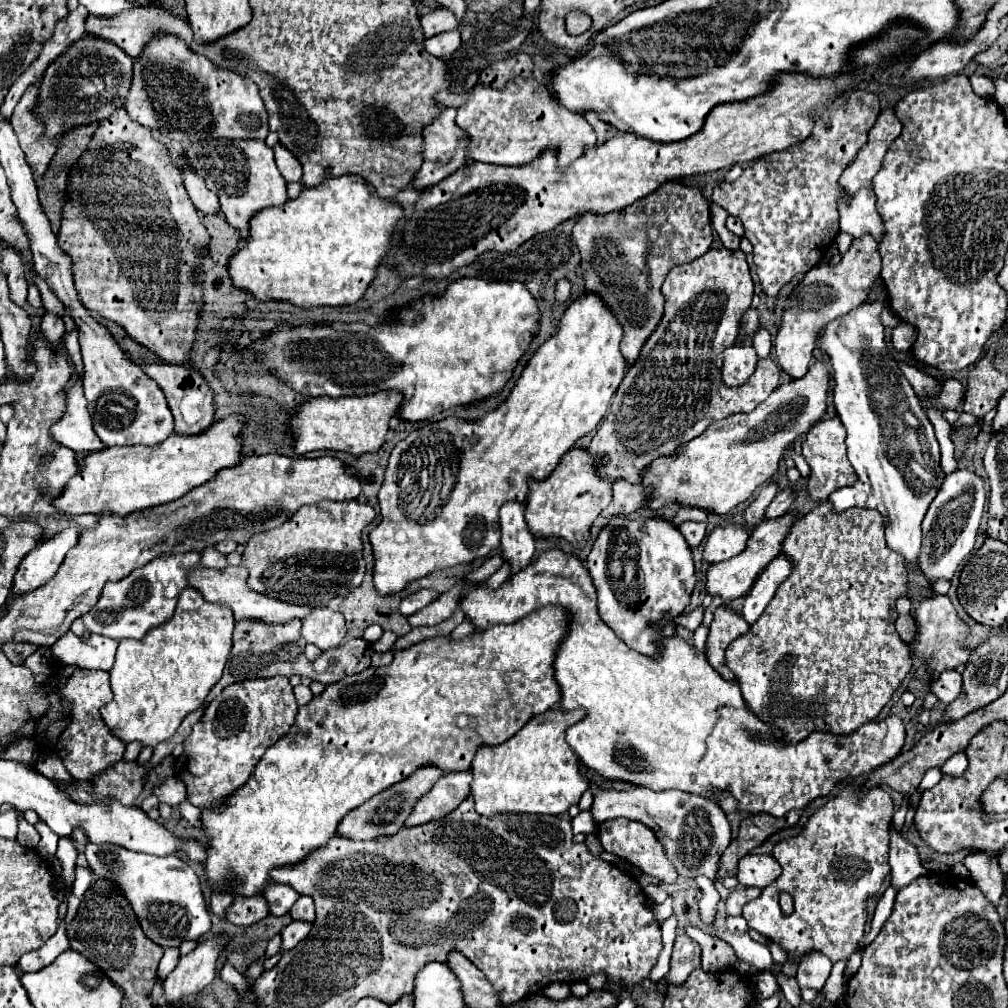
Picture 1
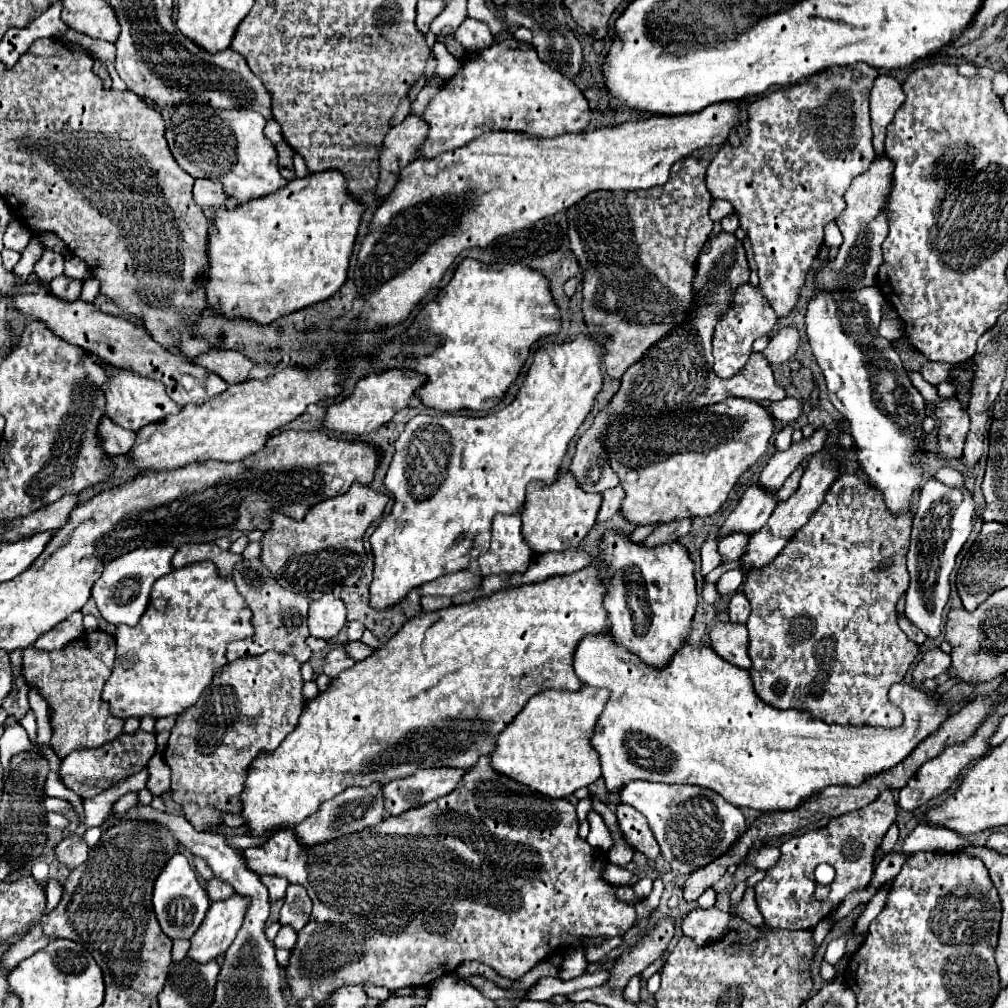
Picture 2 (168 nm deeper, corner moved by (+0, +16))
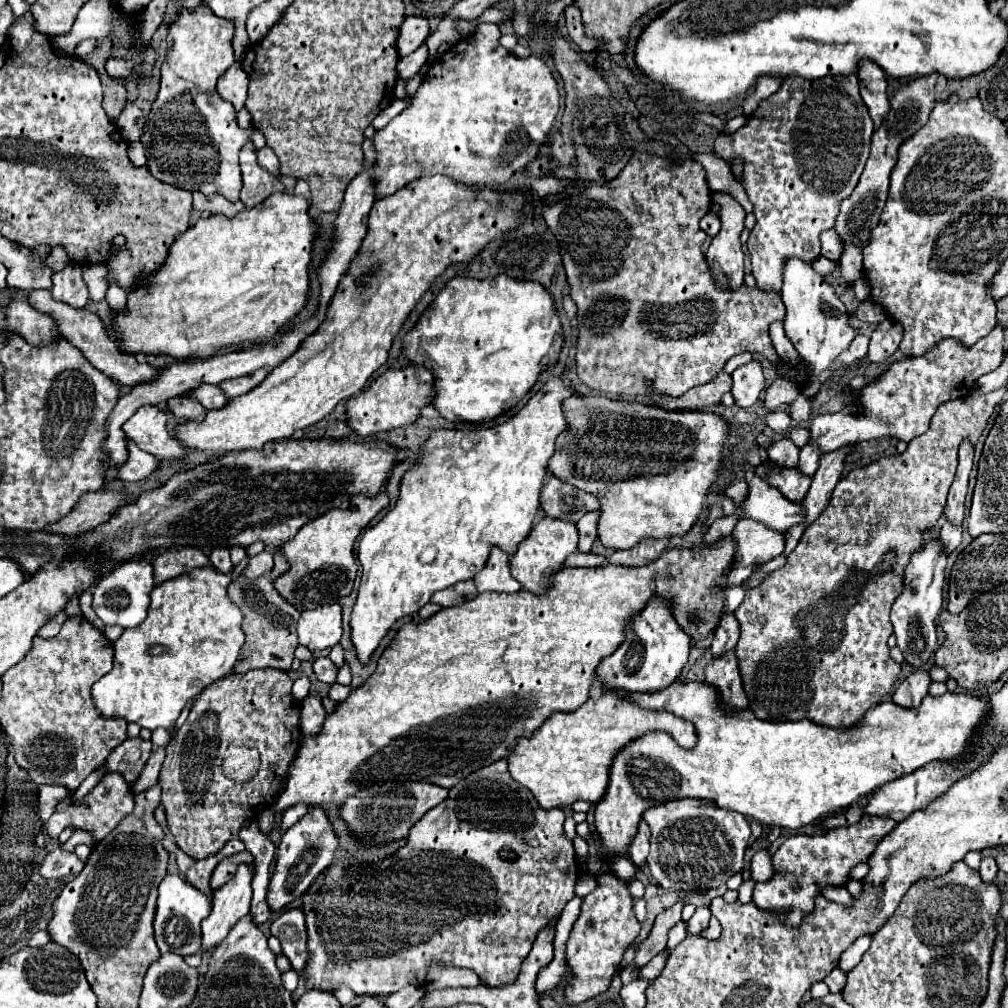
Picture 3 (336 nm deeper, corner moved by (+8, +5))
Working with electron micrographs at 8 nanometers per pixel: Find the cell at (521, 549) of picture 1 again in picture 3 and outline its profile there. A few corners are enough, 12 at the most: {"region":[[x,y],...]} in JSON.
{"region":[[494,549],[474,577],[478,593],[516,593],[522,585],[510,575],[504,551]]}

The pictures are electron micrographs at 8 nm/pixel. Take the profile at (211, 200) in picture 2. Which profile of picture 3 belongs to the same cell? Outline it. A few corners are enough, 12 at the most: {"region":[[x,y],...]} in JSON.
{"region":[[194,195],[200,213],[234,217],[246,209],[240,199],[224,195]]}

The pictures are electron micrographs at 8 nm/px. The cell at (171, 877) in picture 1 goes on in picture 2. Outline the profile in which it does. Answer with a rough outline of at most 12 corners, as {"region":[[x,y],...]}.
{"region":[[176,852],[154,882],[152,904],[170,938],[190,938],[210,898]]}

